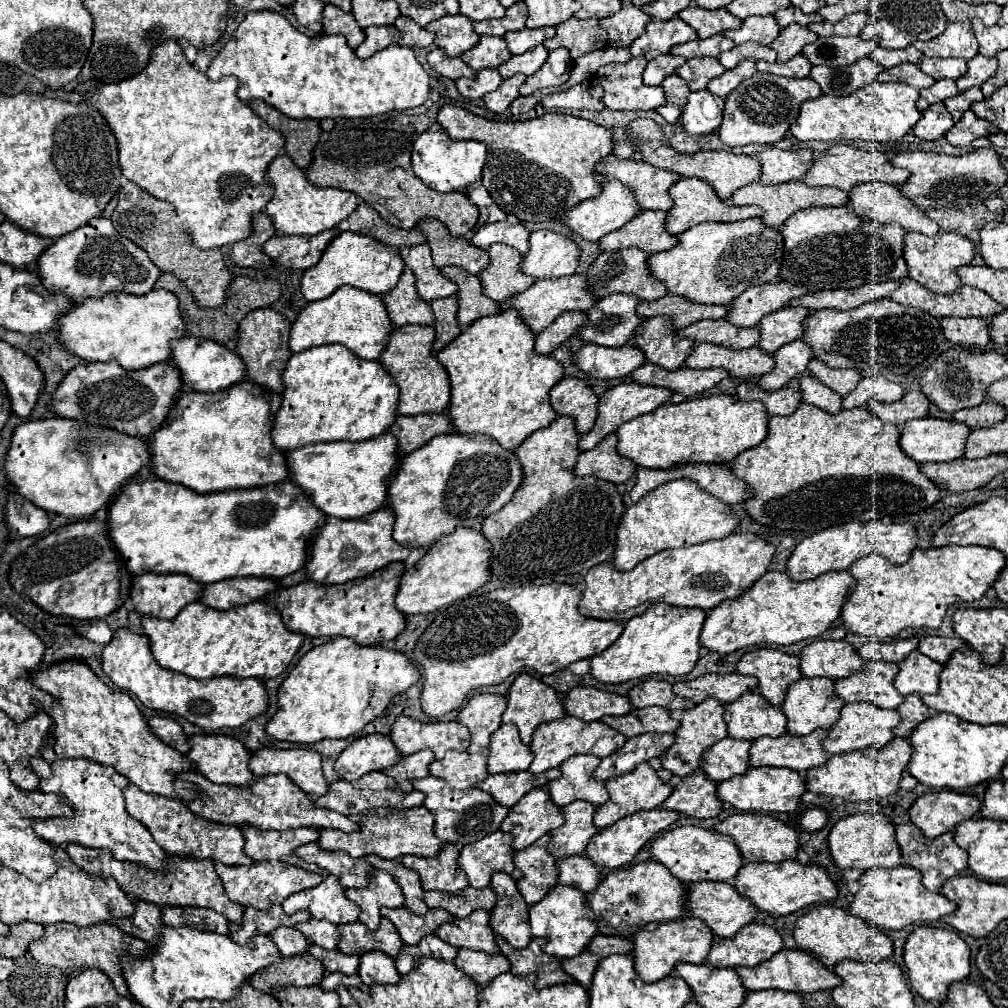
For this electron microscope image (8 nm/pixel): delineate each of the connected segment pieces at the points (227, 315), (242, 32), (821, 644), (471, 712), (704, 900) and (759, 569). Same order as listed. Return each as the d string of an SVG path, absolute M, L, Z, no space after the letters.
M163 274L155 288L165 288L173 294L177 294L179 298L179 304L181 304L181 312L183 312L183 320L187 324L187 332L193 334L193 336L199 336L199 338L207 338L207 340L213 340L213 342L221 342L221 344L227 344L229 340L233 340L237 336L237 330L239 330L239 322L251 312L251 310L257 310L257 308L267 308L271 306L273 302L277 302L281 298L281 284L275 280L275 278L249 278L249 276L237 276L231 286L229 286L229 300L225 306L221 308L201 308L197 306L197 302L193 300L191 292L183 286L183 282L173 276L173 274Z
M249 12L229 42L217 52L209 64L207 76L211 80L219 80L221 76L229 74L239 78L241 100L265 100L291 118L371 118L391 110L417 108L429 96L429 76L417 62L413 48L389 44L385 50L379 50L371 58L361 60L357 58L355 50L347 46L347 40L341 34L305 36L277 12Z
M815 640L799 654L801 674L805 678L825 676L831 680L847 678L863 666L863 658L843 640Z
M475 694L467 706L459 712L457 722L467 726L471 734L469 752L479 752L489 746L491 734L501 726L501 714L507 706L507 698L499 694Z
M693 882L687 888L687 902L683 902L691 916L701 918L715 936L731 938L739 928L755 920L755 906L739 896L729 882Z
M731 534L721 540L707 540L697 546L689 548L677 548L677 550L663 550L659 554L653 554L651 558L639 562L633 570L621 572L613 568L611 562L599 564L597 568L591 568L585 576L587 588L583 592L583 600L579 602L579 612L587 618L601 618L601 620L615 620L615 622L627 622L631 616L641 614L641 604L645 602L665 602L671 606L697 606L703 610L711 610L719 606L723 600L733 600L747 592L751 584L755 584L769 568L771 558L775 554L775 546L759 538L757 534Z

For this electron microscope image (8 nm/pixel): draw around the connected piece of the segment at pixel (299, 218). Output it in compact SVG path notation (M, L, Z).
M285 154L277 156L267 172L267 180L275 186L275 196L267 204L265 212L271 216L279 234L301 234L311 236L325 230L335 228L341 220L345 220L357 208L357 196L339 188L317 188L313 186L305 172L295 166L295 162Z

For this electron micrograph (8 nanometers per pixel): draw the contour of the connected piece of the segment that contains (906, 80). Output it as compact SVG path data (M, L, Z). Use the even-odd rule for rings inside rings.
M899 64L897 68L889 68L889 70L883 70L879 76L877 76L879 82L903 82L903 84L909 84L913 88L929 88L935 84L935 80L931 76L927 76L925 72L921 72L917 68L917 64Z

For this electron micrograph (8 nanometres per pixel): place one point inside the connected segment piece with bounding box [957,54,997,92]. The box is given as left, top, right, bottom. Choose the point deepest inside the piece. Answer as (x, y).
(980, 68)

